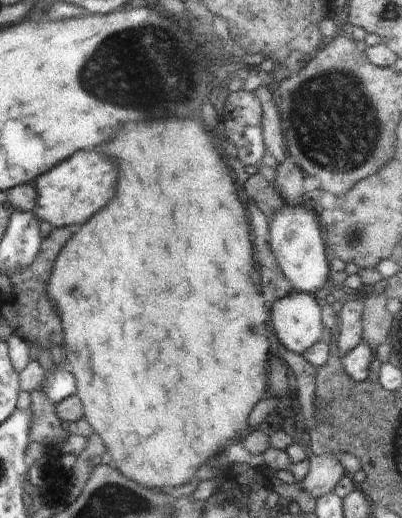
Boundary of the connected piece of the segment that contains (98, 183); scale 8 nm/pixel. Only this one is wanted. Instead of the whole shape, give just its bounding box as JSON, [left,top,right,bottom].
[33,145,117,229]

